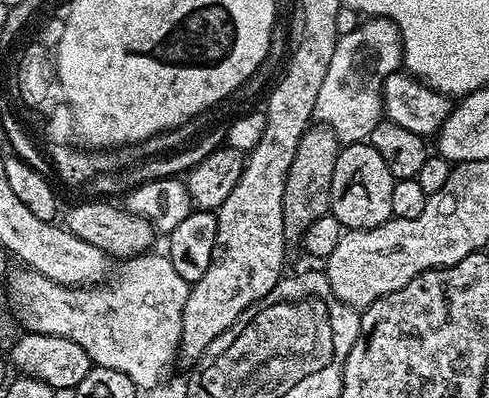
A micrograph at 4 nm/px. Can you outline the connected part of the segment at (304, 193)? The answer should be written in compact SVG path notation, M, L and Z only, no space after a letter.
M324 124L310 125L295 148L295 160L285 177L283 188L283 228L286 243L300 243L307 228L319 220L319 216L329 213L331 204L331 176L335 172L335 160L339 143L332 130Z

